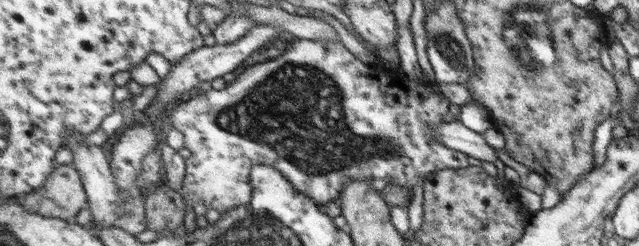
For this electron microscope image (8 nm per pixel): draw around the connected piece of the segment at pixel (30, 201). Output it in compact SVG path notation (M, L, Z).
M65 164L58 166L43 190L21 196L19 201L44 217L74 221L89 206L90 198L79 169Z

